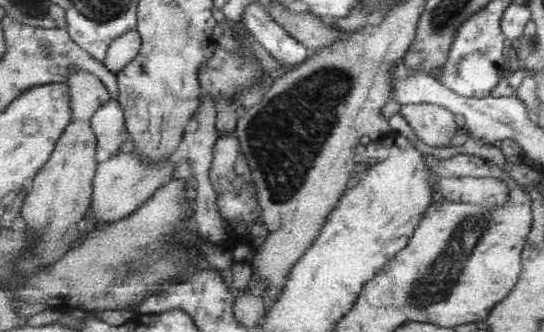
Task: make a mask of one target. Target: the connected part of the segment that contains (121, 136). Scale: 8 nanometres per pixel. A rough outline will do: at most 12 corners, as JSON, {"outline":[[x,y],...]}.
{"outline":[[119,100],[92,119],[98,147],[107,156],[134,141]]}

